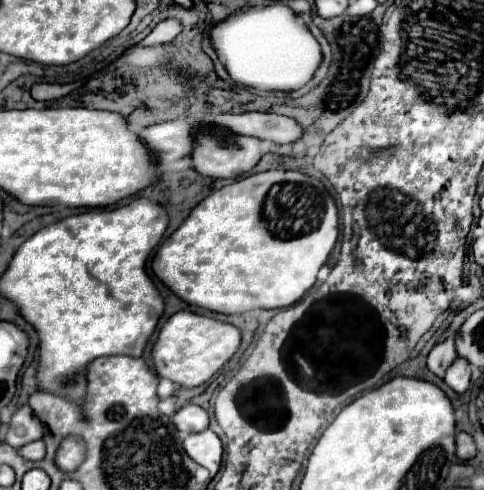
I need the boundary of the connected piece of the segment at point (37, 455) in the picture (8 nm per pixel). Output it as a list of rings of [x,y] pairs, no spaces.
[[[32,442],[19,450],[19,454],[27,460],[41,460],[45,456],[45,444],[43,442]]]

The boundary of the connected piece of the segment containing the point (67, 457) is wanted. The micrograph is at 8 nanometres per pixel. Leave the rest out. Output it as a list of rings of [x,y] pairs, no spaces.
[[[67,438],[61,442],[61,448],[57,452],[57,466],[65,472],[73,472],[85,454],[85,442],[79,438]]]

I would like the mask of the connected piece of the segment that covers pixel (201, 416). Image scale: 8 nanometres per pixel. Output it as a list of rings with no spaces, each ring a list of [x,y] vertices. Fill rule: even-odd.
[[[187,404],[173,416],[173,424],[179,432],[201,432],[207,428],[209,416],[201,406]]]

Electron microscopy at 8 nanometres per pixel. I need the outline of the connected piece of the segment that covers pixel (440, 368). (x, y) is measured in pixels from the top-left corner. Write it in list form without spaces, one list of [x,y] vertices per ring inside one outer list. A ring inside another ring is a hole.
[[[451,334],[445,340],[441,340],[437,346],[433,346],[433,350],[427,356],[427,368],[433,374],[437,374],[439,378],[443,378],[447,366],[453,362],[455,356],[457,356],[457,350],[455,350],[455,334]]]

